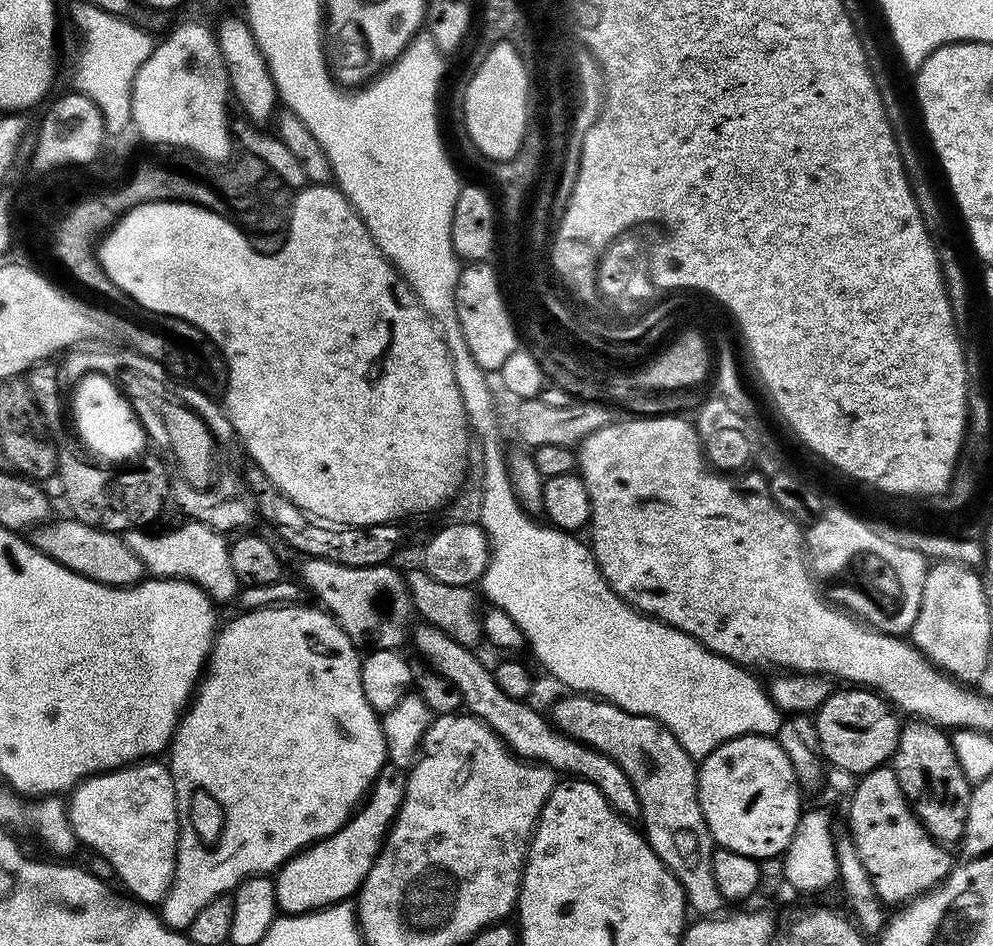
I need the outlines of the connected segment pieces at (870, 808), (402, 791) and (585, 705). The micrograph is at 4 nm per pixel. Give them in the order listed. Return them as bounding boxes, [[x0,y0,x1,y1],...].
[[848,766,954,906],[274,763,408,916],[550,694,726,918]]

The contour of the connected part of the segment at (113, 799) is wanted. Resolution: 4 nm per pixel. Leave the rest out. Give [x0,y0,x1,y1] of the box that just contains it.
[67,758,180,905]

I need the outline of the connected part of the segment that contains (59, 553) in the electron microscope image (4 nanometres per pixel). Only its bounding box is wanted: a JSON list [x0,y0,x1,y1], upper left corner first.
[31,518,146,588]

